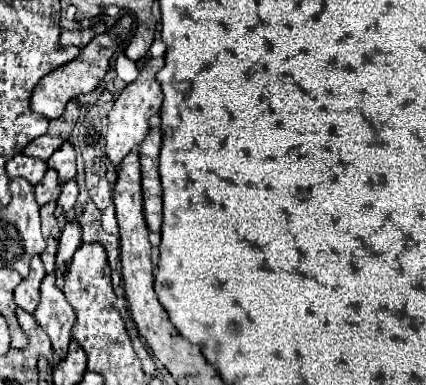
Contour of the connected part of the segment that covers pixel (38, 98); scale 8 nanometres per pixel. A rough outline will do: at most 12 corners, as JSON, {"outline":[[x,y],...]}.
{"outline":[[111,28],[39,80],[31,110],[49,120],[103,80],[123,32]]}

